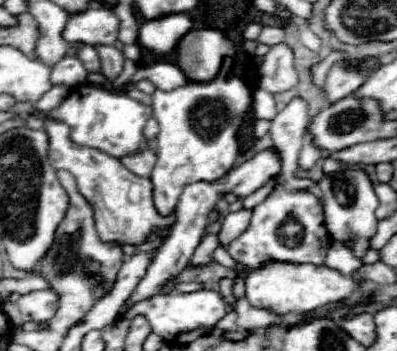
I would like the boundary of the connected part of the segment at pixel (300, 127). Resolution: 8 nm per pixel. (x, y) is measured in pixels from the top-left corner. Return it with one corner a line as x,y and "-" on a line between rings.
291,99
271,121
271,137
275,149
283,159
283,181
289,187
303,187
303,181
297,179
297,161
303,147
303,135
309,125
309,107
305,99

